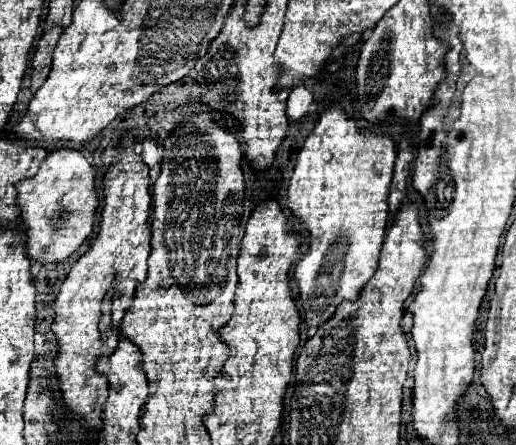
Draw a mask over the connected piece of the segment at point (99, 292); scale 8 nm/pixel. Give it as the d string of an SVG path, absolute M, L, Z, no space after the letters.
M125 133L117 147L117 161L111 163L105 175L105 207L101 211L101 227L89 251L85 251L77 263L71 267L61 291L55 299L55 321L53 333L59 341L59 355L55 359L55 369L59 375L59 389L63 391L65 403L87 419L89 429L101 427L101 409L107 399L107 379L97 373L97 357L111 353L121 335L120 326L112 326L106 333L107 343L101 343L99 319L101 305L107 293L113 297L131 299L135 285L147 277L147 257L151 251L151 195L149 195L149 167L135 153L137 139Z

